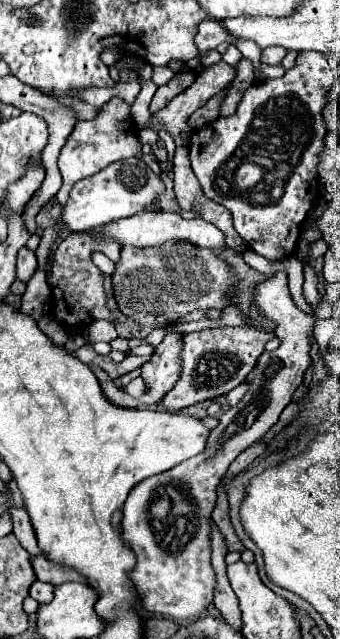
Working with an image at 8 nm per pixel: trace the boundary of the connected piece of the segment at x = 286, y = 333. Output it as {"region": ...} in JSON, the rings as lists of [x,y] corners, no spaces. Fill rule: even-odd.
{"region":[[[276,272],[270,278],[256,282],[252,296],[258,312],[276,324],[274,336],[280,340],[280,348],[262,354],[248,376],[250,390],[234,408],[218,418],[220,422],[210,430],[204,452],[180,462],[164,474],[150,476],[136,484],[122,510],[122,538],[138,556],[138,564],[130,578],[142,594],[142,606],[150,614],[170,616],[176,622],[200,618],[214,600],[216,572],[210,562],[210,522],[222,476],[240,452],[260,440],[278,422],[278,416],[292,400],[294,390],[300,386],[304,372],[312,362],[310,344],[316,316],[296,306],[288,290],[286,274]]]}

